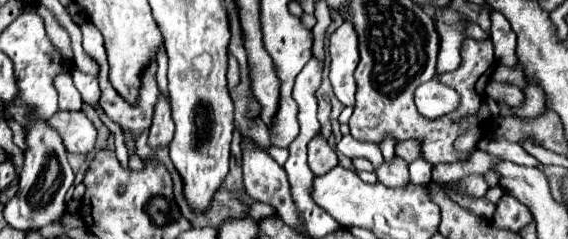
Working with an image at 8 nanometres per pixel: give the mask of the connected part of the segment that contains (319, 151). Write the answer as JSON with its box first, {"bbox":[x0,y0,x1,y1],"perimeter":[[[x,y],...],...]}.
{"bbox":[309,135,337,175],"perimeter":[[[321,135],[309,141],[309,167],[315,175],[325,175],[337,165],[337,155]]]}

